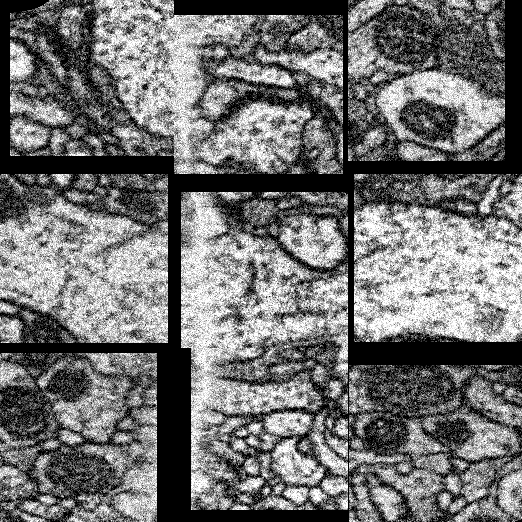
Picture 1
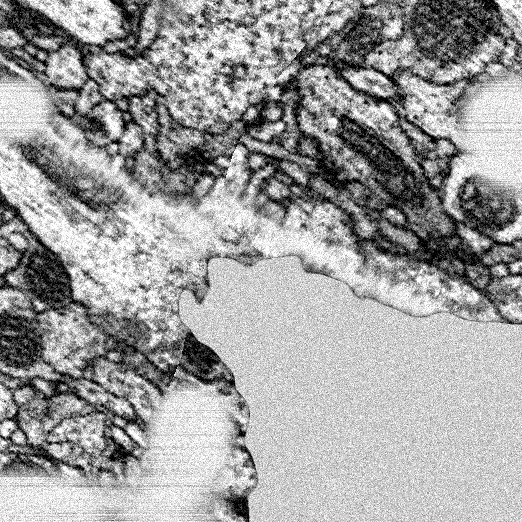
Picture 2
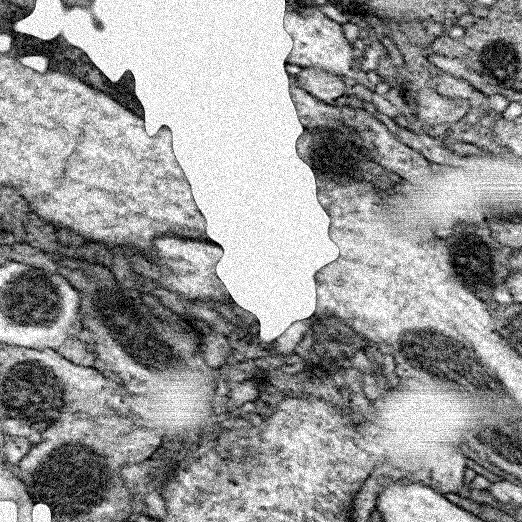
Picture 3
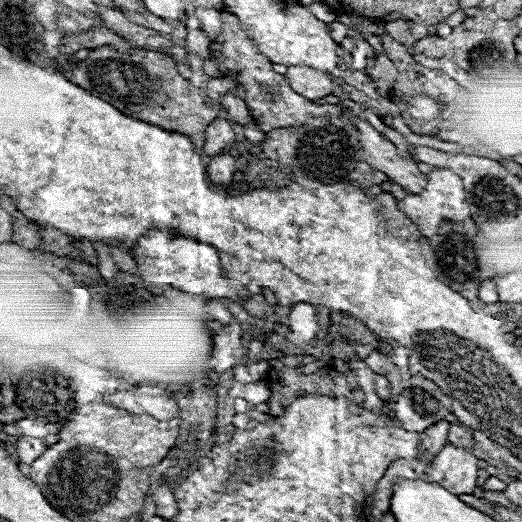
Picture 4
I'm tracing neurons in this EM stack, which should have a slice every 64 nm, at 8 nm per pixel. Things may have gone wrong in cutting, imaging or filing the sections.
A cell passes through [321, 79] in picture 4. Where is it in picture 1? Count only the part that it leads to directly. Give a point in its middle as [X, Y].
[284, 423]

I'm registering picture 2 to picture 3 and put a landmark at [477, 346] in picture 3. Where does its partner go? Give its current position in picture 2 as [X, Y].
[47, 194]

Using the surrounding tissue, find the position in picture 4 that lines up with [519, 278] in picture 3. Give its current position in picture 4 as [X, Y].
[505, 277]

